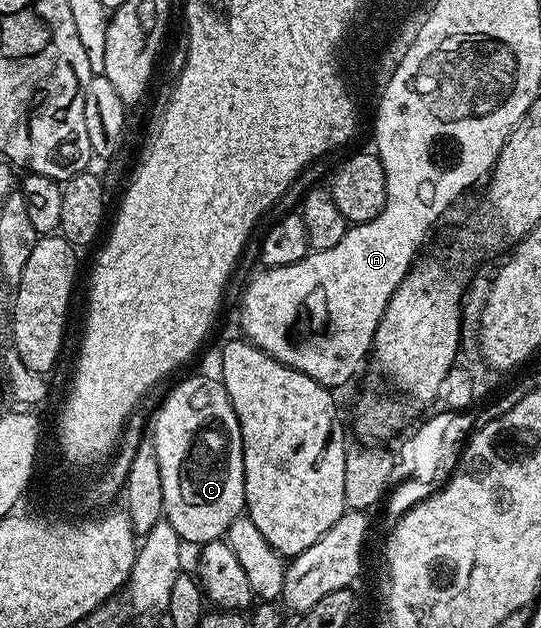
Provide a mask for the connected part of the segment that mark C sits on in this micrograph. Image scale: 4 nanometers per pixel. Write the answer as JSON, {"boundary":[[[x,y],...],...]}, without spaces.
{"boundary":[[[192,376],[189,380],[182,381],[161,402],[160,409],[157,410],[156,417],[152,420],[152,436],[150,436],[150,442],[154,446],[154,454],[158,458],[158,471],[162,474],[162,498],[164,499],[163,519],[168,520],[170,526],[174,526],[174,530],[180,535],[181,541],[185,545],[196,544],[195,546],[203,546],[210,543],[211,540],[221,539],[227,533],[230,522],[234,522],[234,518],[242,515],[246,508],[244,502],[244,447],[242,446],[240,423],[234,414],[234,406],[226,394],[223,383],[216,378],[211,380],[208,376]]]}

